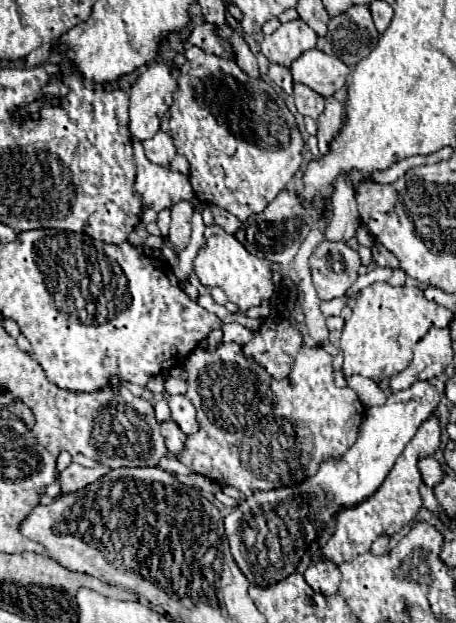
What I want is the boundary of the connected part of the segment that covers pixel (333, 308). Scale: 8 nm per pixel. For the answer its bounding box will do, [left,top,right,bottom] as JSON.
[321,297,347,317]

